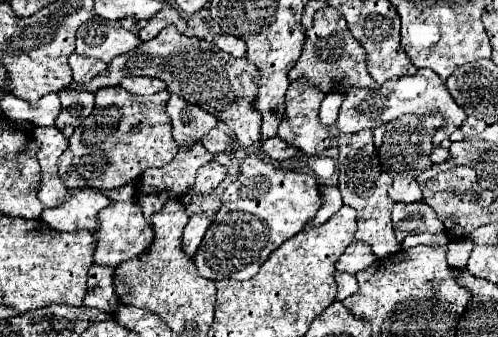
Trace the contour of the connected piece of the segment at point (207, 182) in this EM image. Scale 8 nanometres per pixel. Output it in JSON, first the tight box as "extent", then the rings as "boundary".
{"extent":[194,163,227,195],"boundary":[[[208,163],[204,165],[198,175],[196,175],[196,183],[194,183],[194,193],[198,195],[210,195],[214,193],[214,189],[224,181],[227,169],[219,163]]]}

